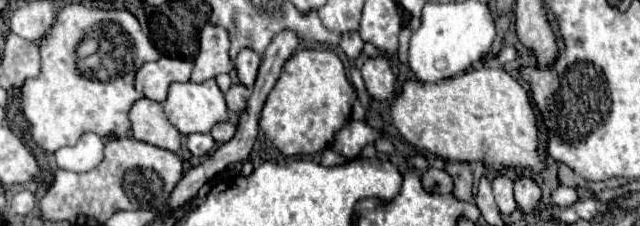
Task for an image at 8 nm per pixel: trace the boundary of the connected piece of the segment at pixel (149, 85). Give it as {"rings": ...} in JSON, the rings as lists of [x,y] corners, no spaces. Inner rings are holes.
{"rings":[[[162,57],[158,61],[152,61],[152,63],[144,63],[138,73],[136,73],[136,89],[144,93],[144,97],[152,99],[152,101],[158,101],[162,103],[168,95],[168,85],[174,83],[174,81],[188,81],[190,79],[190,73],[192,73],[192,63],[190,61],[180,61],[180,59],[170,59],[170,57]]]}

